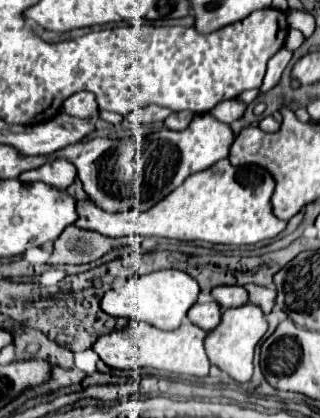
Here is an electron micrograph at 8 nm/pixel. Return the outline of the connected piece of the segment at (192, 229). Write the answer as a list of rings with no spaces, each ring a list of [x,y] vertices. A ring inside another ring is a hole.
[[[218,160],[210,168],[188,176],[184,184],[180,184],[174,192],[170,192],[164,200],[154,204],[150,210],[142,210],[142,212],[126,210],[126,212],[112,214],[112,212],[104,212],[90,198],[78,200],[76,226],[104,232],[104,236],[112,236],[112,238],[138,234],[138,236],[162,236],[162,238],[174,238],[174,240],[186,240],[186,242],[204,240],[212,244],[256,244],[260,240],[270,240],[278,236],[286,228],[284,220],[276,220],[276,216],[272,216],[272,210],[270,210],[272,186],[274,186],[272,176],[268,176],[268,172],[264,176],[264,168],[260,166],[248,166],[248,170],[240,170],[240,168],[234,168],[228,160]]]

